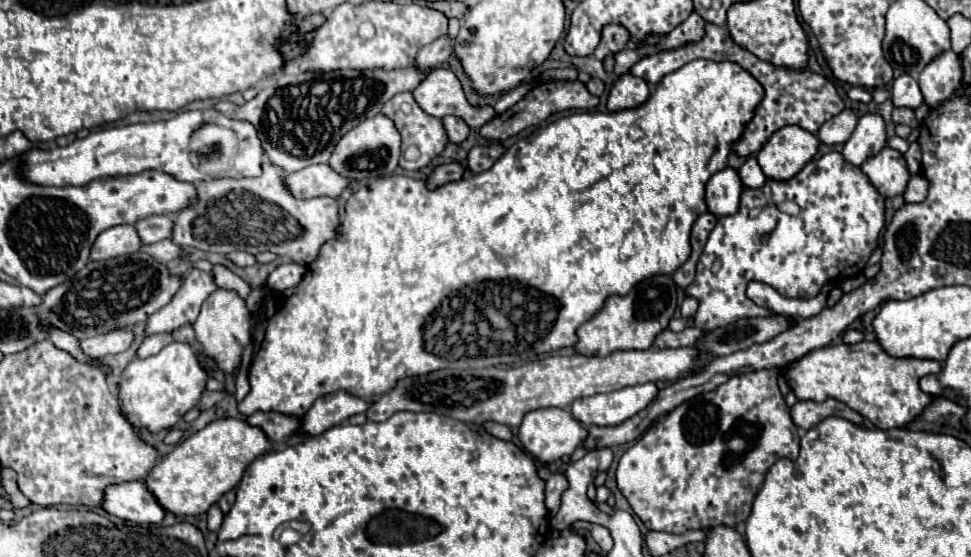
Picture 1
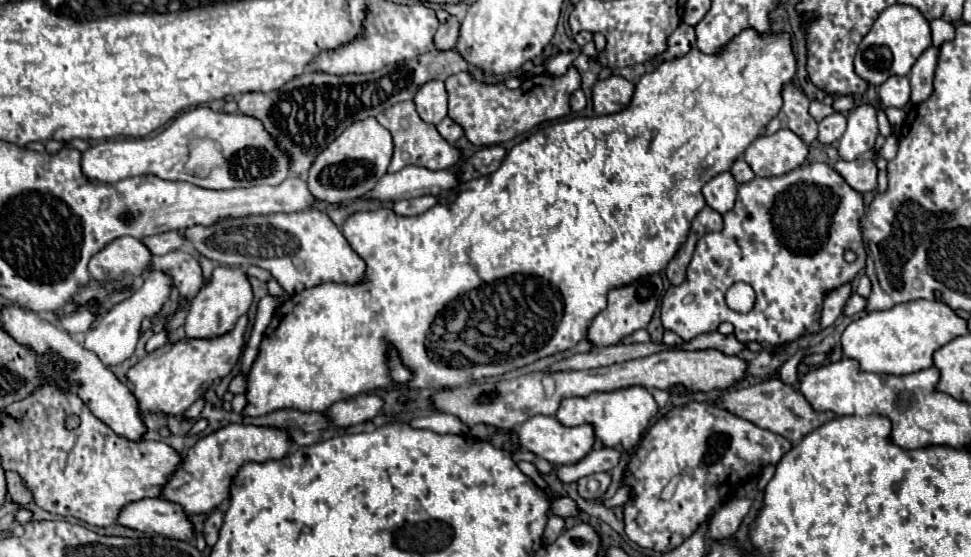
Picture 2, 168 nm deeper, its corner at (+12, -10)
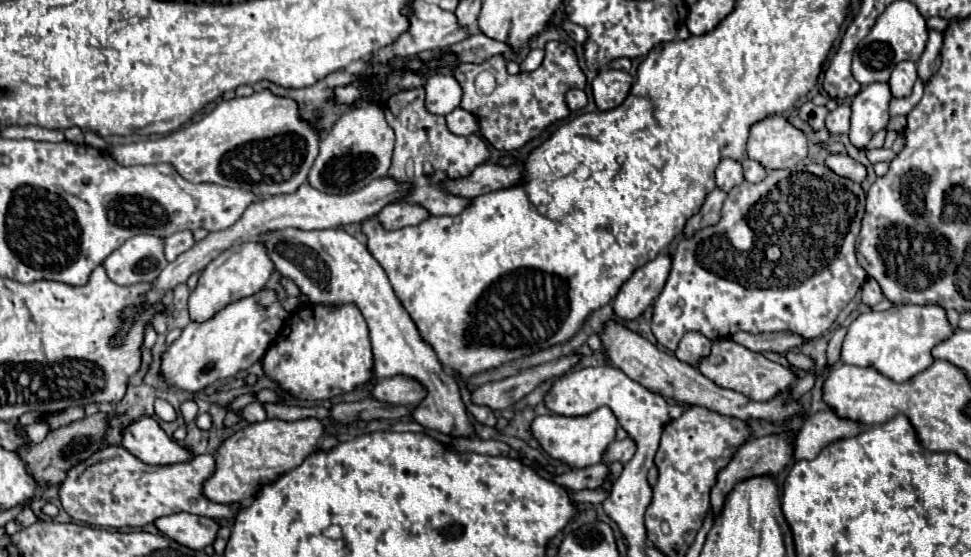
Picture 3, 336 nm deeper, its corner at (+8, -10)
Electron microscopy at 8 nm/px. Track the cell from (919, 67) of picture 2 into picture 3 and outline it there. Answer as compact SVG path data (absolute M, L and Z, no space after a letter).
M930 30L926 50L924 50L922 58L916 64L918 78L922 82L928 82L938 72L938 68L940 68L940 50L942 50L942 34L936 32L936 30Z

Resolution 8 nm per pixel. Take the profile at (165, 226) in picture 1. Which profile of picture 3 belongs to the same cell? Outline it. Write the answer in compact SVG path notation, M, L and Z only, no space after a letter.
M176 232L172 236L166 236L164 238L164 254L166 254L166 260L172 262L176 256L180 256L186 250L190 250L192 246L194 246L192 232Z

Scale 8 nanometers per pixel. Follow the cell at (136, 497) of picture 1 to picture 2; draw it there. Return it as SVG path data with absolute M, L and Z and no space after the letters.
M156 498L156 500L140 500L136 504L128 504L124 512L120 512L122 526L134 528L140 532L156 532L166 538L176 540L194 540L194 526L180 504Z

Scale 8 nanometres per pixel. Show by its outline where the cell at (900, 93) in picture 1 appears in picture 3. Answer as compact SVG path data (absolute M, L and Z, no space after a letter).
M900 62L888 80L888 86L892 90L894 98L904 98L912 94L912 86L918 80L916 76L916 64L914 62Z

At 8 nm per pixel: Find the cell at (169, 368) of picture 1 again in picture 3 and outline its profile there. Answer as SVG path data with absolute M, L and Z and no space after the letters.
M260 290L254 296L232 302L202 324L190 322L182 330L180 338L174 340L162 354L160 374L172 388L198 392L216 380L224 380L240 370L248 370L264 356L276 334L282 330L286 316L288 312L276 300L272 290Z

